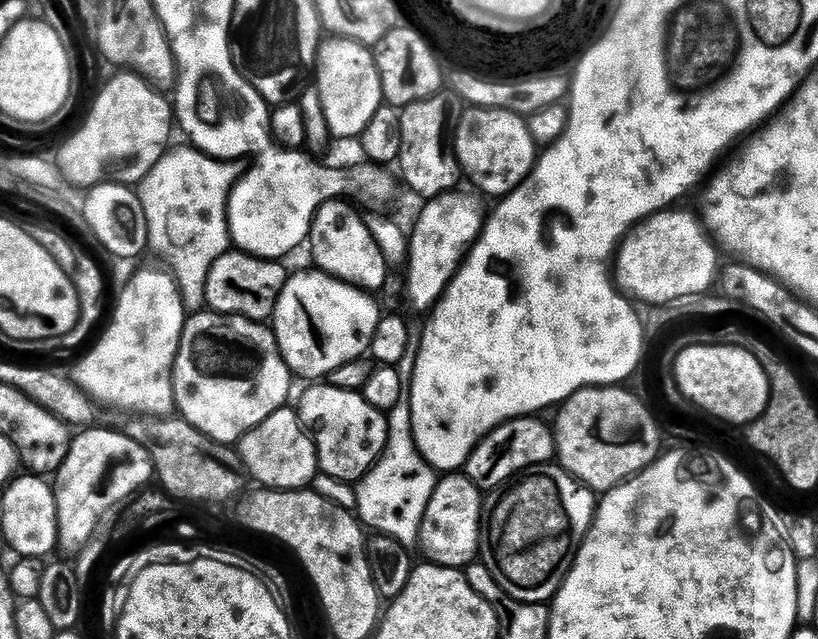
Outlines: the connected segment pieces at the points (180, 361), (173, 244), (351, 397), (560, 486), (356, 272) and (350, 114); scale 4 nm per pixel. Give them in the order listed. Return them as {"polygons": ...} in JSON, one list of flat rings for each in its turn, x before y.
{"polygons":[[[203,311,185,319,172,363,172,400,175,411,190,426,219,444,232,446,270,413,289,403,293,373,280,353,275,331,267,323]],[[191,146,174,148,165,151,164,157,152,169,143,173,144,181,140,186,138,185,138,193,146,216,148,244,152,248,156,247,164,255,166,260,164,262,175,276,176,283,180,285,180,293,184,295,185,301,197,300,200,302,204,298,204,286,210,266,217,257,221,256,223,252,229,251,230,248,228,194,238,179,237,165,216,160]],[[312,382,300,396,300,420,316,444,319,471,332,480,355,485,374,467,388,441,388,417,359,392,336,384]],[[556,462,537,463,531,470,525,471,519,478,513,479,507,487,508,486,509,488,506,489,505,492,489,506,489,508,487,505,486,511,483,513,482,523,480,526,480,546,478,549,478,556,483,564,488,567,490,574,494,574,494,578,504,588,509,590,520,590,516,588,540,588,548,579,551,578,552,575,555,574,556,571,559,570,560,563,562,563,564,559,567,561,569,557,573,555,578,541,583,537,584,533,588,531,588,528,592,524,592,517,596,514,596,505,598,500,597,497,592,497,595,496,593,489,589,488,586,484,581,484,575,476,571,476,566,469,560,467,559,463]],[[344,198,327,200,326,203,316,211,312,219,312,229,308,235,306,244,307,247,312,247,312,260,316,263,313,265,315,265,319,271,323,272,325,276,359,288,361,292,376,294,376,291,388,280,390,265,388,259,384,257,384,252,380,248,379,242,374,238,367,219,365,219,363,215,360,217,346,201,347,199]],[[328,38,316,52,314,87,321,96,322,114,325,115,326,129,336,138,359,138,366,130,370,118,385,103,382,94,382,78,378,78,378,66,373,49,357,40]]]}

